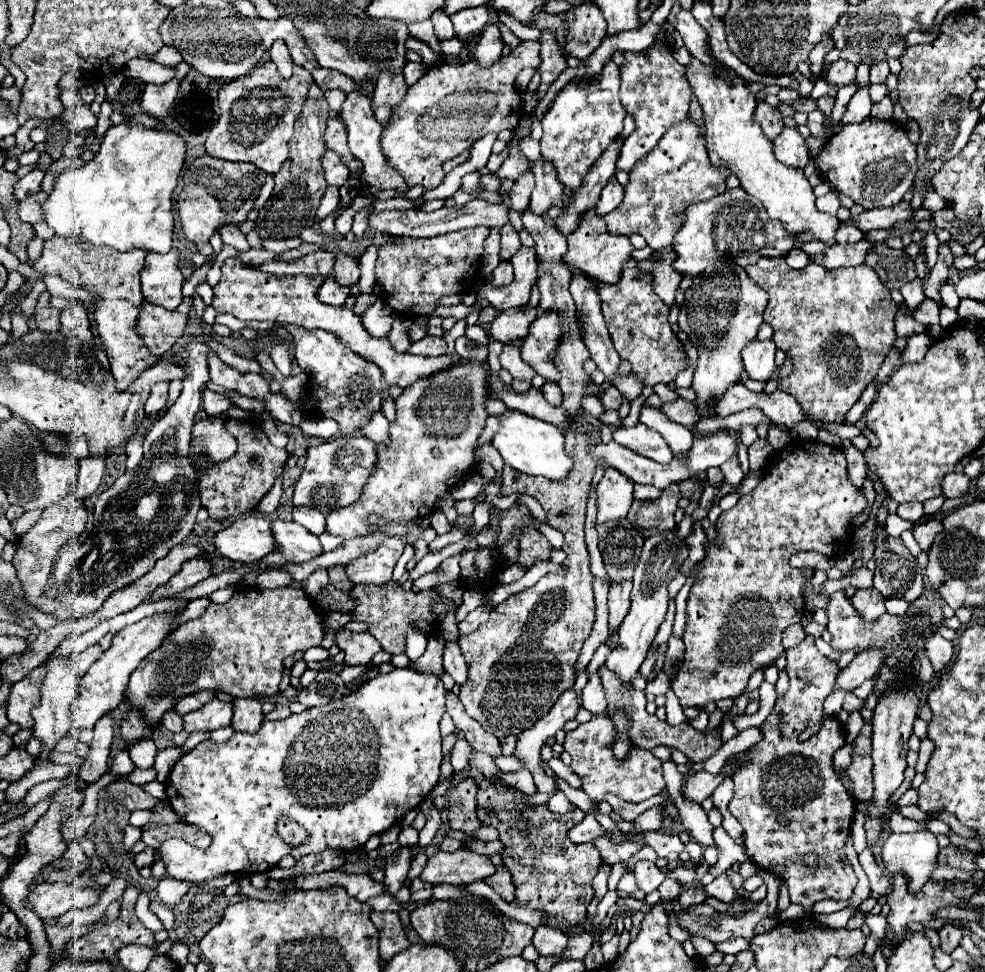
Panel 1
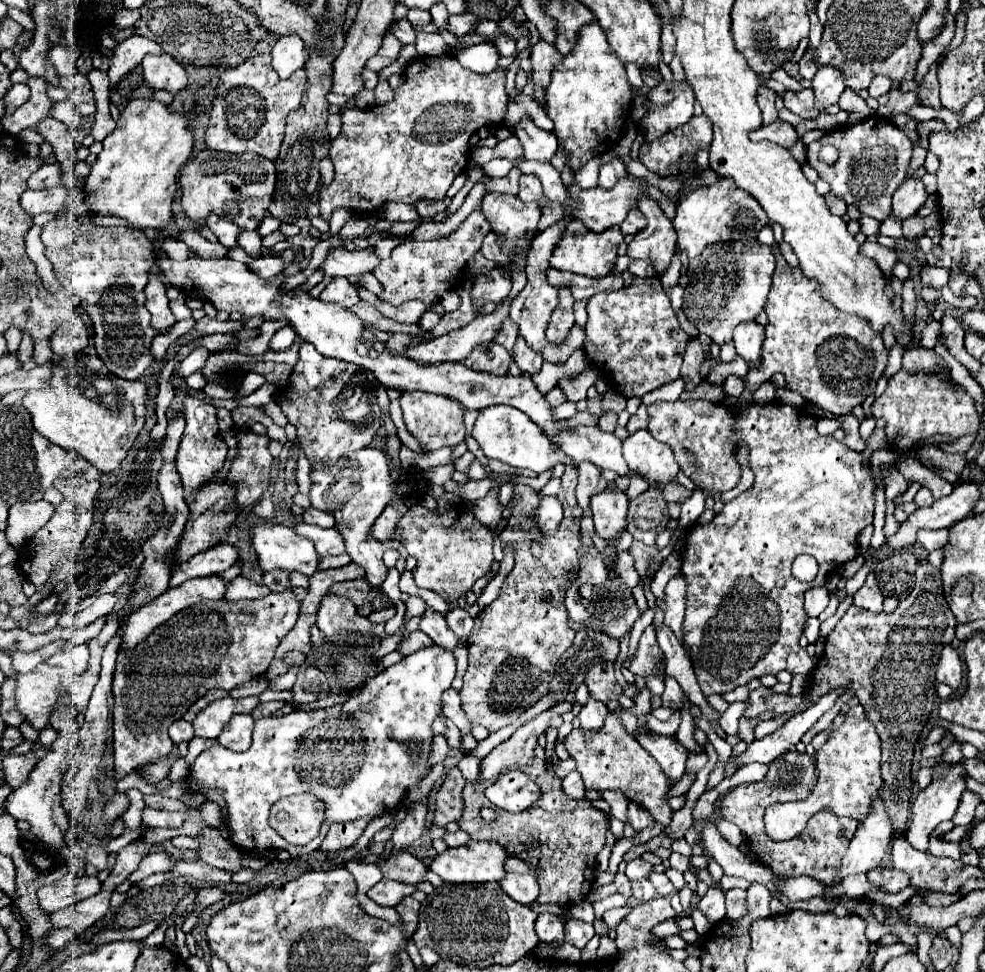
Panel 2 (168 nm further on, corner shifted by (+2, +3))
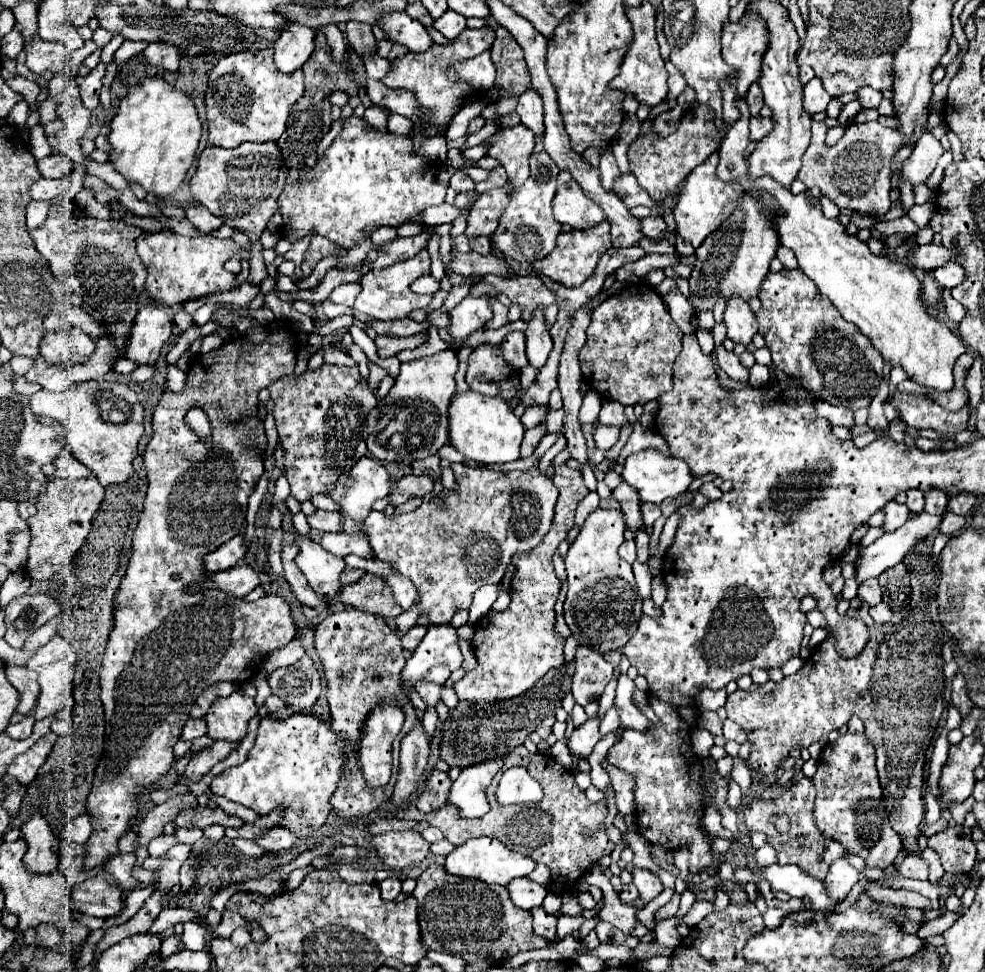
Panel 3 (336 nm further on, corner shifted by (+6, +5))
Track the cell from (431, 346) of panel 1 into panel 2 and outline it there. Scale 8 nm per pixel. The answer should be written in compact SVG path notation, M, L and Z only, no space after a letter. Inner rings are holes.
M509 301L499 303L499 309L493 315L483 315L473 319L467 327L451 331L447 335L435 337L431 341L413 345L405 355L421 365L435 365L443 361L465 361L469 353L479 343L489 343L497 335L501 321L509 315Z

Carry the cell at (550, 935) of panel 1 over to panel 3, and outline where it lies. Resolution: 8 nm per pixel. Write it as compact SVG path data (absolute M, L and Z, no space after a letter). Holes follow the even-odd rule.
M535 907L531 909L533 915L533 931L541 937L545 937L547 941L555 939L555 925L557 925L557 917L545 913L543 907Z

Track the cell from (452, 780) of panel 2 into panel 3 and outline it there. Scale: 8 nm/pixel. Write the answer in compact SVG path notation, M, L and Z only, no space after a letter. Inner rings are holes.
M433 771L425 789L423 789L423 793L417 799L417 809L425 815L441 809L449 799L451 785L453 785L453 781L445 771Z

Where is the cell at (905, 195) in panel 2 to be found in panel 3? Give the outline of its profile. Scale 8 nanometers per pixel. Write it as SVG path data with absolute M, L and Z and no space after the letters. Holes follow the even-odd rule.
M923 133L921 139L915 143L911 157L903 165L901 179L911 183L913 187L919 183L925 183L933 173L941 155L943 155L941 143L931 133Z

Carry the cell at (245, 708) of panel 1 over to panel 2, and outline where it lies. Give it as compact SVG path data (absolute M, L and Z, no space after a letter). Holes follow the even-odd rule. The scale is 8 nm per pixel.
M235 715L227 729L217 737L217 741L231 751L247 751L251 745L253 733L253 717L251 715Z

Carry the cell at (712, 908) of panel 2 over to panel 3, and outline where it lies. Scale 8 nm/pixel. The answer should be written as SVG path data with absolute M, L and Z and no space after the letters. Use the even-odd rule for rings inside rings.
M695 901L695 905L689 909L689 913L683 917L681 923L685 923L687 927L695 927L711 911L713 911L713 901Z

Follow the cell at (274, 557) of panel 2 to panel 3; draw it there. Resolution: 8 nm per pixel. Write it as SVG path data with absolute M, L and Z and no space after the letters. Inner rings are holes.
M295 533L295 545L299 547L299 553L295 557L297 567L305 573L309 585L319 595L325 595L327 599L331 599L341 587L339 575L345 569L343 559L337 555L331 555L319 543L299 533Z

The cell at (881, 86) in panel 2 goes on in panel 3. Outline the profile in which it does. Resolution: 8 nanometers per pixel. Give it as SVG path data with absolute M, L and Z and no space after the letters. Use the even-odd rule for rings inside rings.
M863 87L861 91L857 91L857 95L859 95L857 99L859 99L859 103L861 103L863 109L877 107L877 105L881 103L881 99L883 99L881 91L875 91L875 89L871 89L871 87Z

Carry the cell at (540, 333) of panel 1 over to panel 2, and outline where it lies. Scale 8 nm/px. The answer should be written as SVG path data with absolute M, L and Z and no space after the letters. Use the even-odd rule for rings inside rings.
M517 337L517 341L515 341L513 359L515 359L517 367L519 367L523 373L529 373L529 375L537 373L537 371L541 369L541 365L543 365L541 353L533 351L533 349L523 341L523 337ZM539 359L541 359L541 361L539 361Z

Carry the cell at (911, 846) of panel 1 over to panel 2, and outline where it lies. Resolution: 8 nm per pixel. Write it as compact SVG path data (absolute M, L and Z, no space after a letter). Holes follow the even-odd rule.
M953 763L945 773L941 773L937 779L931 781L929 787L925 787L915 803L911 805L911 823L909 823L909 829L907 829L907 841L915 847L915 849L921 849L921 851L927 851L927 843L929 843L929 835L931 831L941 823L941 821L947 821L947 819L953 819L957 807L959 807L959 801L961 801L961 793L967 789L965 785L965 779L967 779L967 771L963 767L963 763Z

